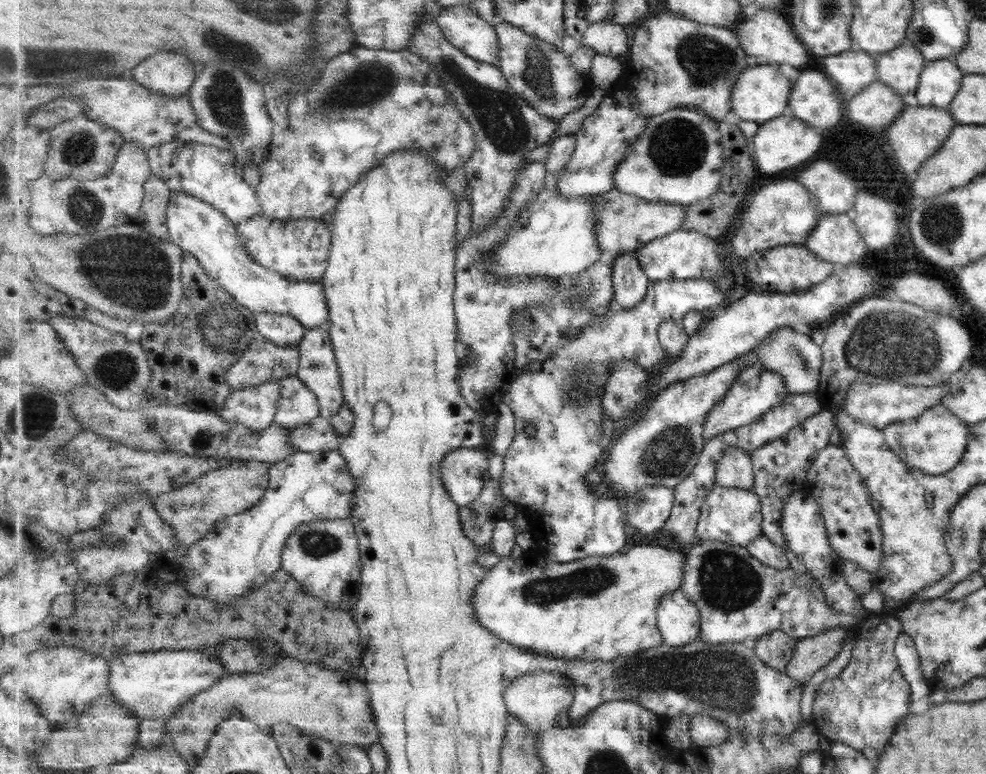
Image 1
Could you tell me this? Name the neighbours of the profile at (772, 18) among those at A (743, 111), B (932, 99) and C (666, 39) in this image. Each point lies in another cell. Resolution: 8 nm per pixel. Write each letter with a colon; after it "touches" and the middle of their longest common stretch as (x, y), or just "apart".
A: touches (767, 64)
B: apart
C: touches (739, 43)

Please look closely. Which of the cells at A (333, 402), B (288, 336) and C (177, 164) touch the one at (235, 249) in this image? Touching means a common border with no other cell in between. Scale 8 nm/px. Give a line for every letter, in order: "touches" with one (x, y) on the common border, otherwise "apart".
A: touches (318, 327)
B: touches (288, 314)
C: touches (208, 203)

